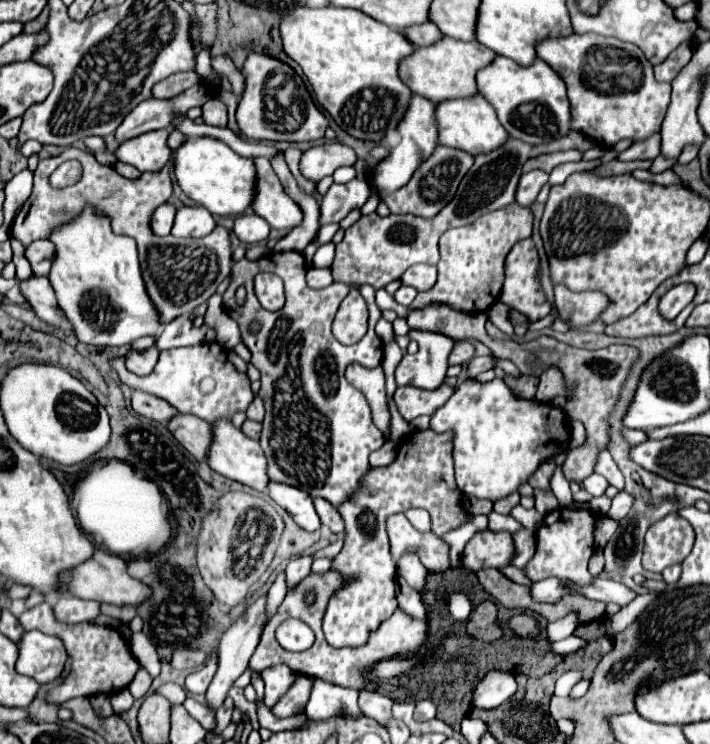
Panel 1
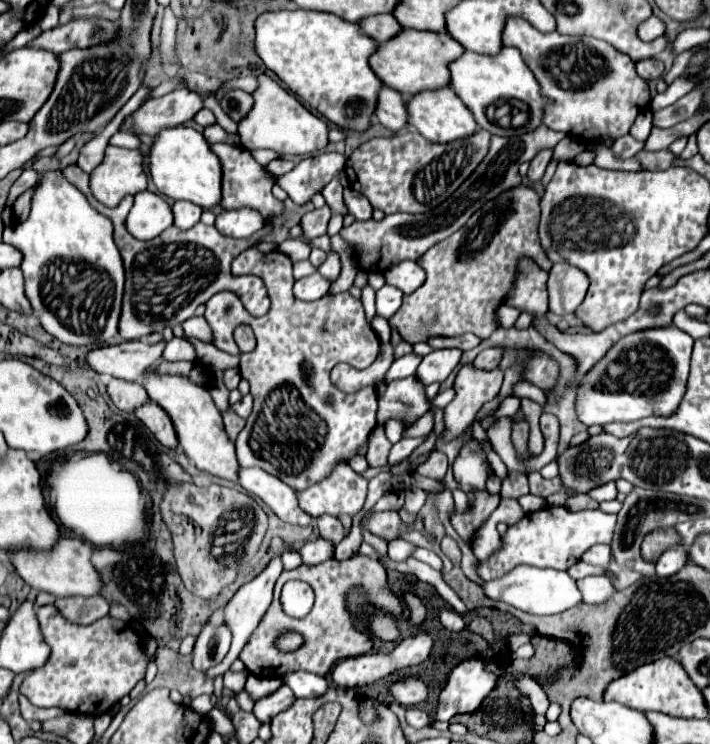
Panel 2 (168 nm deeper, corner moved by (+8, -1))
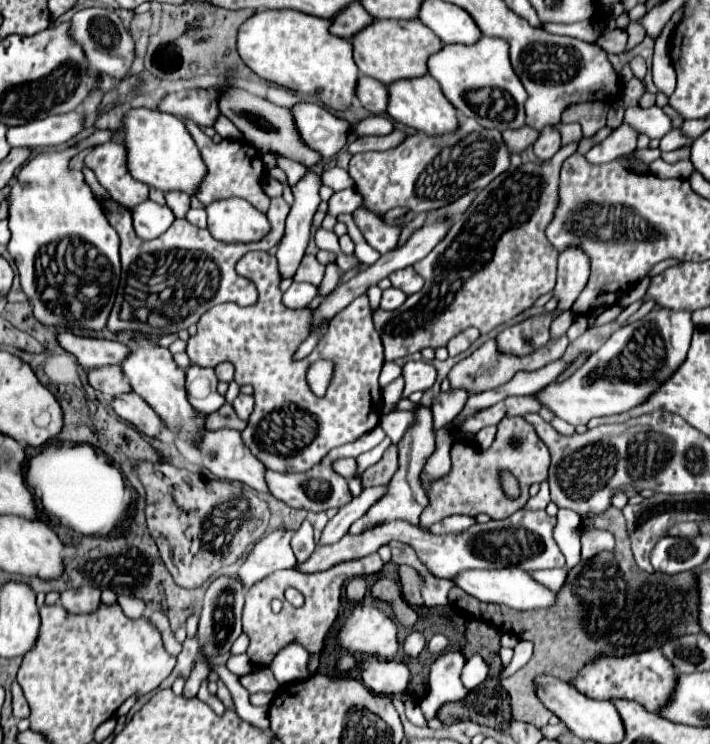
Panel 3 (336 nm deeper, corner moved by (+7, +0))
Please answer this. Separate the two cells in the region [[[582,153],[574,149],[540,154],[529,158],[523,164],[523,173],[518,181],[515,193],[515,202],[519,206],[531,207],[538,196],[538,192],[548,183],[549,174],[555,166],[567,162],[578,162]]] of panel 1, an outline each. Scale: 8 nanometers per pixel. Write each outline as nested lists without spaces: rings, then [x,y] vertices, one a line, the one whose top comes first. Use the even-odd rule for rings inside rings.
[[[574,149],[567,151],[557,151],[553,153],[540,154],[534,158],[529,158],[525,164],[523,164],[523,173],[531,170],[543,170],[548,175],[555,166],[567,162],[578,162],[582,159],[582,153]]]
[[[531,170],[521,174],[515,193],[515,202],[519,206],[531,207],[538,192],[548,183],[549,175],[543,170]]]

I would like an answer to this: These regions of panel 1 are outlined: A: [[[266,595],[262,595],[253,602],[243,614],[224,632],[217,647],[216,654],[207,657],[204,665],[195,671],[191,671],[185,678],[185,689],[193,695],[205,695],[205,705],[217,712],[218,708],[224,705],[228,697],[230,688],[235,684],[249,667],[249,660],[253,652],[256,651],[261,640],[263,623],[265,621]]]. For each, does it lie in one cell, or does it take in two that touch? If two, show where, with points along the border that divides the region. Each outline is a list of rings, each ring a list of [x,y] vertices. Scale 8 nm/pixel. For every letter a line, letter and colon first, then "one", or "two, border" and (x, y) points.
A: two, border (216, 654), (216, 668), (205, 694)

